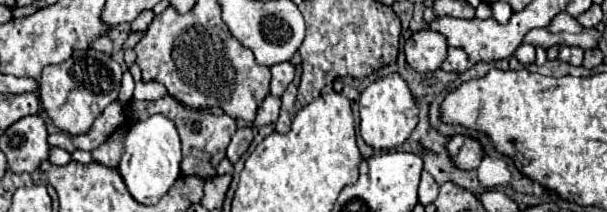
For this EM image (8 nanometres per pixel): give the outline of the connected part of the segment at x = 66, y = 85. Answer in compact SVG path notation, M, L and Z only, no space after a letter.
M95 49L75 51L61 65L47 65L43 69L43 75L39 79L39 99L55 127L69 133L71 137L83 135L91 129L93 121L103 113L103 109L119 99L121 77L121 65L109 55Z

